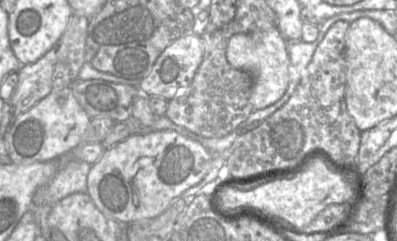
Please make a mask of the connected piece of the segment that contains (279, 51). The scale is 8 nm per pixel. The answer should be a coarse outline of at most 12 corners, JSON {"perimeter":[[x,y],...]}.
{"perimeter":[[277,27],[233,35],[226,58],[252,76],[254,111],[289,83],[287,40]]}

